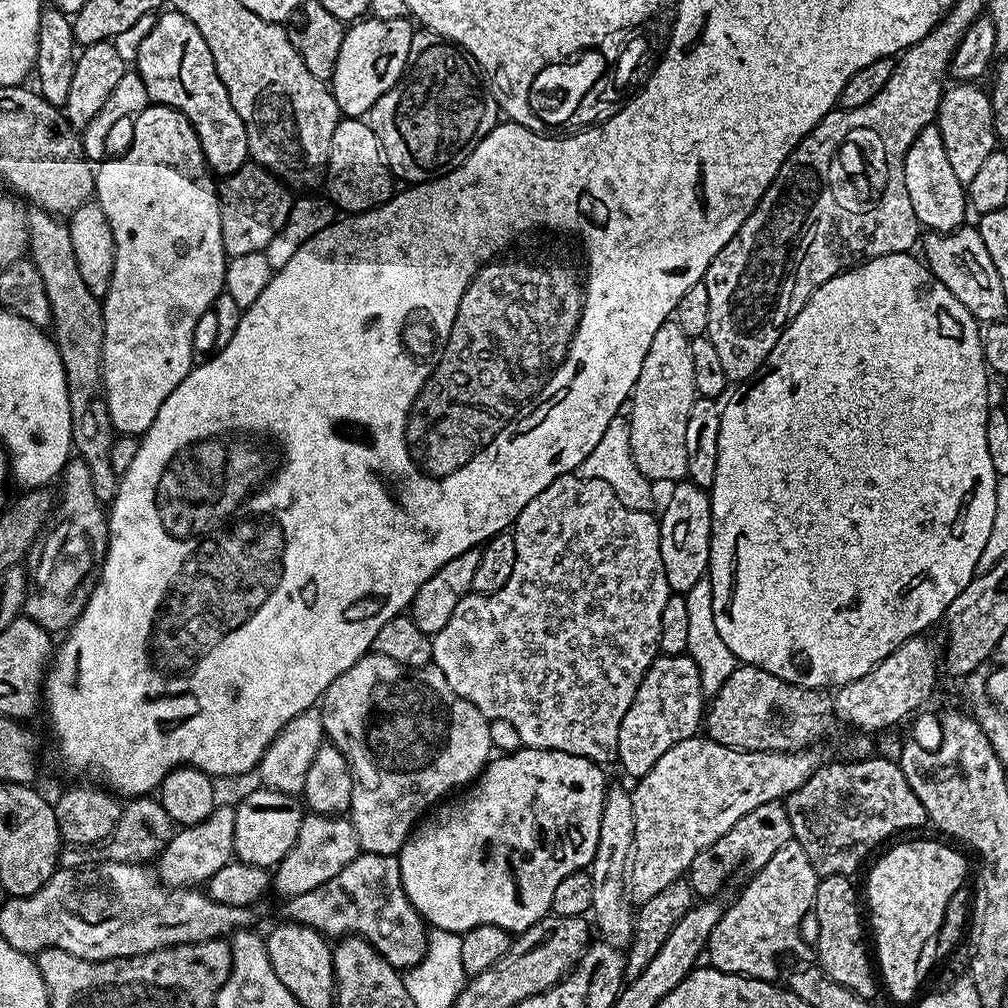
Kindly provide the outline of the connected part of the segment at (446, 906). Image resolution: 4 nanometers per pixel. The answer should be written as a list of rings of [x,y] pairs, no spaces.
[[[522,746],[516,752],[505,752],[489,759],[487,768],[476,777],[471,787],[463,793],[465,796],[453,808],[448,808],[445,812],[437,814],[437,828],[431,832],[428,828],[417,827],[409,835],[403,848],[400,849],[398,859],[402,870],[402,886],[412,905],[418,909],[420,915],[433,929],[441,928],[444,931],[459,934],[468,932],[472,928],[480,928],[483,924],[492,924],[496,928],[504,928],[510,934],[519,934],[537,924],[539,920],[549,915],[552,907],[552,895],[558,882],[562,882],[562,878],[566,878],[570,874],[585,871],[591,865],[594,854],[598,850],[598,830],[602,822],[602,806],[606,791],[604,771],[603,767],[597,766],[593,761],[586,758],[549,748]]]

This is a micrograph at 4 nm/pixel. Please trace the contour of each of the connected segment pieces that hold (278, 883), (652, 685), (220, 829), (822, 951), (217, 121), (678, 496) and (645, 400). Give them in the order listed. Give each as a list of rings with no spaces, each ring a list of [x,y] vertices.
[[[319,814],[305,815],[302,826],[298,826],[298,838],[292,850],[276,865],[272,874],[272,888],[281,892],[284,898],[291,898],[298,894],[306,894],[334,878],[354,858],[361,853],[360,843],[351,819],[343,815],[322,816]]]
[[[687,654],[657,655],[638,686],[630,710],[626,710],[626,718],[622,718],[620,723],[616,747],[618,764],[631,778],[644,776],[652,769],[654,762],[658,762],[658,758],[670,750],[670,746],[678,746],[678,742],[697,735],[699,728],[696,727],[699,724],[701,727],[705,712],[706,693],[700,685],[698,666],[694,666]]]
[[[221,803],[205,820],[189,824],[171,833],[158,857],[158,877],[163,885],[170,888],[191,888],[203,885],[222,866],[233,863],[234,853],[234,818],[236,809],[230,803]]]
[[[825,876],[816,885],[816,956],[820,959],[819,971],[823,975],[833,980],[845,993],[853,992],[868,1000],[875,994],[876,988],[878,992],[878,972],[874,964],[872,968],[869,945],[868,948],[864,945],[866,924],[860,921],[862,896],[856,893],[852,882],[846,876]]]
[[[164,10],[155,20],[156,25],[141,38],[136,48],[134,64],[135,72],[146,86],[149,101],[176,108],[191,122],[204,151],[204,161],[217,177],[234,174],[234,170],[250,160],[246,126],[242,118],[238,118],[238,110],[234,110],[230,94],[226,94],[226,86],[222,86],[222,78],[218,78],[206,38],[198,34],[198,26],[181,12]]]
[[[691,482],[675,485],[660,522],[662,566],[666,566],[666,582],[676,594],[686,594],[694,582],[705,579],[712,541],[712,502],[709,493]]]
[[[670,318],[658,326],[654,338],[648,341],[646,354],[640,357],[640,373],[630,397],[630,450],[634,454],[634,466],[642,470],[647,480],[680,482],[687,477],[686,422],[697,398],[690,337],[682,334],[682,329]]]

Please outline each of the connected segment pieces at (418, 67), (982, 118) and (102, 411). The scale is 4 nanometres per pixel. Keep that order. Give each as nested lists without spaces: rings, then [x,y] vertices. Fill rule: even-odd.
[[[413,31],[408,65],[404,67],[399,82],[387,96],[374,102],[366,117],[366,122],[378,138],[388,171],[397,181],[408,180],[404,182],[409,185],[424,184],[454,171],[466,162],[466,158],[470,158],[470,154],[474,154],[478,142],[482,142],[482,138],[486,138],[486,134],[490,134],[490,130],[496,127],[497,113],[488,112],[489,101],[480,97],[479,79],[481,77],[464,49],[456,47],[451,40],[444,39],[436,32]]]
[[[956,82],[941,95],[938,127],[942,134],[942,146],[946,146],[946,159],[954,169],[958,182],[968,185],[974,182],[982,162],[997,151],[998,139],[991,120],[991,102],[989,93],[976,82]],[[952,88],[952,89],[951,89]]]
[[[35,207],[29,211],[27,255],[32,264],[38,266],[38,274],[42,274],[42,282],[46,286],[46,298],[50,298],[50,332],[62,358],[62,370],[66,378],[72,419],[72,447],[75,455],[88,464],[90,482],[94,482],[94,498],[98,498],[100,504],[108,506],[115,500],[120,482],[114,472],[114,466],[111,465],[114,429],[104,397],[102,300],[101,297],[90,294],[90,286],[86,286],[86,282],[82,282],[82,274],[78,274],[74,242],[70,242],[70,230],[61,217],[52,216]]]

